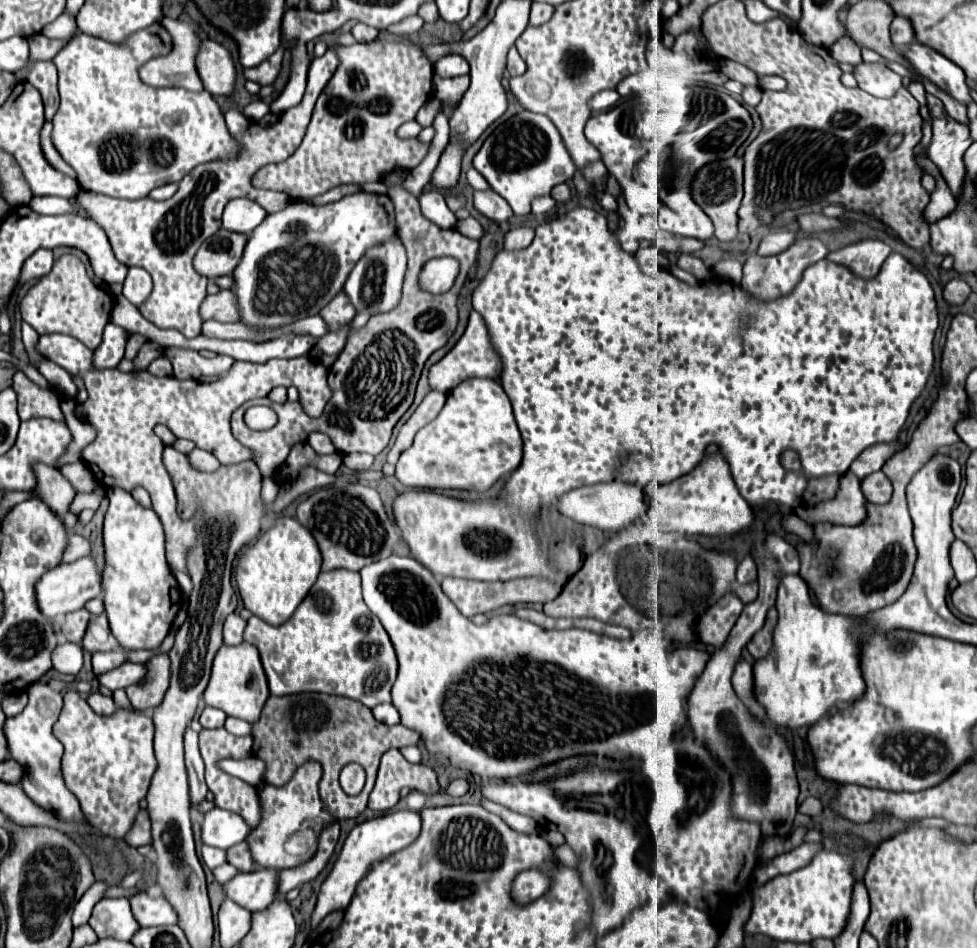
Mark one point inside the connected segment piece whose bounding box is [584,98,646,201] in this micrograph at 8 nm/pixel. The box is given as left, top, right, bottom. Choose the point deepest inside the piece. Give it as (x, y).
(614, 133)

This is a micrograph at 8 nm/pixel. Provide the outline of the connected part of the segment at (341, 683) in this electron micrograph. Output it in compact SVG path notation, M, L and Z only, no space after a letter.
M320 572L310 594L286 624L272 626L252 616L244 640L260 650L270 694L274 696L326 692L360 700L368 708L392 700L390 688L398 670L396 654L380 620L364 604L358 572Z

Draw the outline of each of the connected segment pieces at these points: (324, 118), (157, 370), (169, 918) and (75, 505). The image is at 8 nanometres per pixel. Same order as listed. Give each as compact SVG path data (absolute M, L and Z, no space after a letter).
M370 42L340 46L338 58L340 66L314 106L314 114L302 144L288 160L260 168L252 178L252 184L256 184L256 188L284 192L292 200L310 200L342 184L378 182L386 172L392 170L410 172L426 158L430 144L424 144L418 138L404 140L396 136L396 130L404 122L414 120L420 106L426 102L426 98L432 96L434 68L428 62L428 58L420 52L420 48L416 44L402 42Z
M154 360L148 370L156 376L170 376L172 374L172 364L168 360Z
M140 892L130 898L132 912L140 926L162 926L176 924L176 910L164 898L150 898L146 892Z
M92 492L92 494L76 494L72 504L70 504L70 512L74 514L80 514L84 508L92 508L96 510L100 506L100 496L98 492Z

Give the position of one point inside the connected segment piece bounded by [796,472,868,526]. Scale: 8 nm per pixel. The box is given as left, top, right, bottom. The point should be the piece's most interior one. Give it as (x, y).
(848, 507)

